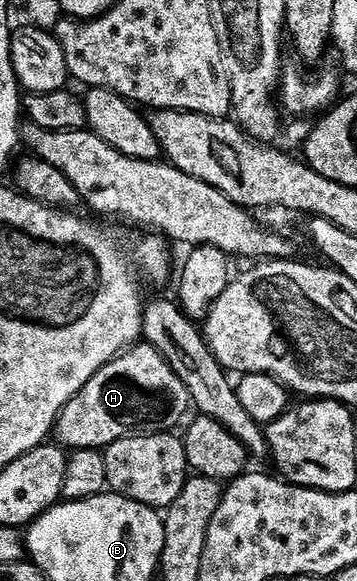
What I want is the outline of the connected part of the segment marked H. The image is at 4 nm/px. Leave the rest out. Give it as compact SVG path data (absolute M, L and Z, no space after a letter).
M138 344L104 364L104 368L100 368L100 372L96 372L96 376L92 376L92 380L88 380L82 391L62 409L56 427L57 441L70 452L102 450L116 440L143 433L150 422L146 406L163 406L166 410L160 411L158 418L167 422L170 428L178 428L174 426L180 425L182 417L192 410L188 388L180 384L180 376L172 372L164 356L150 346Z

